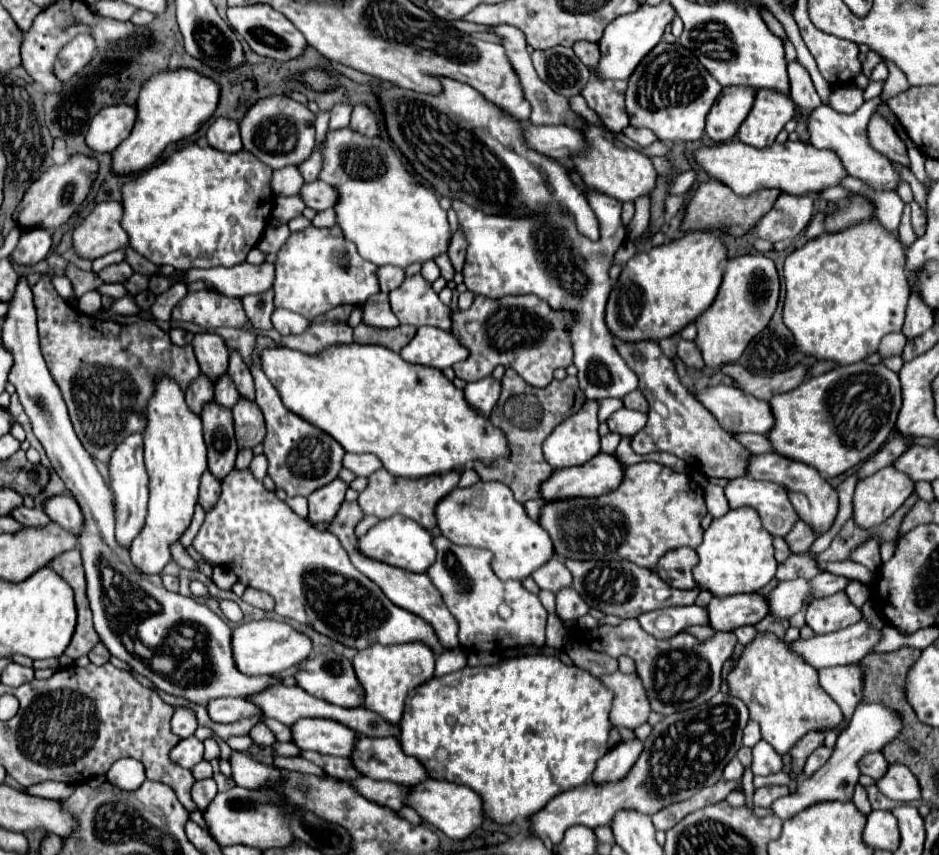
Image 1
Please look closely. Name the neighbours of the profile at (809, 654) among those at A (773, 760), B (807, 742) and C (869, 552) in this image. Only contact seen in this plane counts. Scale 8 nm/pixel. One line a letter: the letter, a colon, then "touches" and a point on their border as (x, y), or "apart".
A: apart
B: apart
C: apart

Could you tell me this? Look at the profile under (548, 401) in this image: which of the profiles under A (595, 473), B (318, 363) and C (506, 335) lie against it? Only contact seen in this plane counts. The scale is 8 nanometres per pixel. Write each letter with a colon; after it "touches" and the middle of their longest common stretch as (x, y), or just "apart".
A: touches (542, 483)
B: touches (497, 456)
C: touches (526, 381)

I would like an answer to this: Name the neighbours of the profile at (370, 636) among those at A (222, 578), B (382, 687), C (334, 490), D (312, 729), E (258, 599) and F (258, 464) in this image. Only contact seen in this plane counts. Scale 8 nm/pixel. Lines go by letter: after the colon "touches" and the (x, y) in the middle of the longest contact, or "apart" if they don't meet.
A: touches (230, 570)
B: touches (401, 643)
C: touches (310, 523)
D: apart
E: touches (267, 593)
F: touches (253, 475)

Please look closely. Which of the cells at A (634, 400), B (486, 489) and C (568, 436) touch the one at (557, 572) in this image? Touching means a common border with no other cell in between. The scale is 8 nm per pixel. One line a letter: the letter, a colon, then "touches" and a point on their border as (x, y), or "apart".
A: apart
B: touches (541, 566)
C: apart

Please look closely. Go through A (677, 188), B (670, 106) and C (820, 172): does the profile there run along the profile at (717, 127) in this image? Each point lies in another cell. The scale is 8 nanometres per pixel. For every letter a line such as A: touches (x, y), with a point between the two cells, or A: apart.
A: apart
B: touches (709, 112)
C: touches (725, 140)

